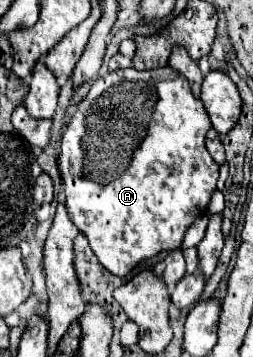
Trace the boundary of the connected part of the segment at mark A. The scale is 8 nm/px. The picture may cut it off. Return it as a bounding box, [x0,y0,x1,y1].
[59,66,219,276]

